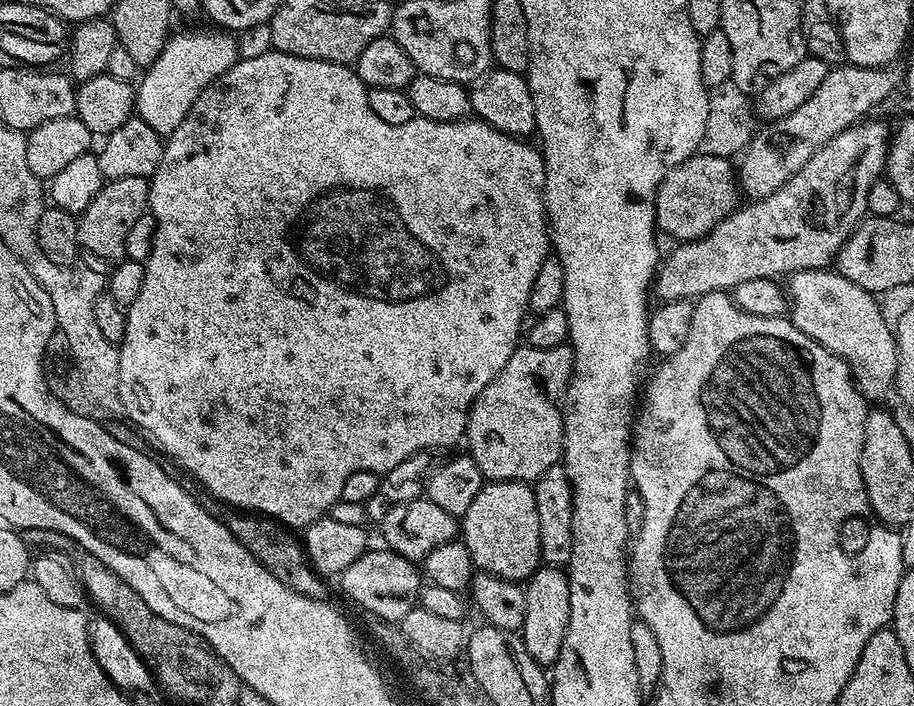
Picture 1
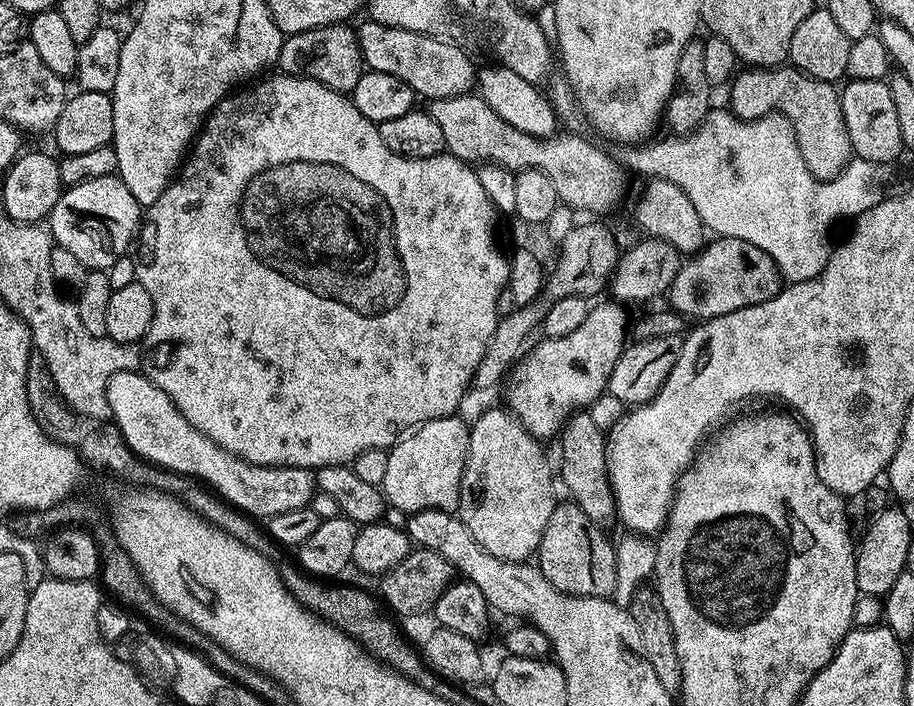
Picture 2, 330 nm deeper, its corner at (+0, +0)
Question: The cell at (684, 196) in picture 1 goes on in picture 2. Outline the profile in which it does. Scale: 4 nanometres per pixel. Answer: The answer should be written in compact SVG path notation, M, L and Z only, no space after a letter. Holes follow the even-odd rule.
M465 94L451 96L441 100L431 101L430 111L434 122L442 129L445 149L459 160L473 166L481 164L497 164L509 171L524 172L527 168L538 170L554 182L554 190L558 194L561 205L567 205L577 213L581 212L608 212L620 204L624 196L624 172L620 164L608 152L603 152L596 144L591 144L584 136L560 136L553 134L547 139L540 139L515 129L509 122L504 121L490 108L479 94Z

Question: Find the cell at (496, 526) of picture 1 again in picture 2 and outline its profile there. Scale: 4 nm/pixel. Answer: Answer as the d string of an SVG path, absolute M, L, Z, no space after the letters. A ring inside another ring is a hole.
M507 407L488 408L475 421L471 421L468 430L468 457L464 463L464 473L462 474L462 482L460 483L460 507L458 515L464 526L470 530L470 534L474 534L474 538L483 548L490 550L490 554L494 554L494 558L502 558L503 560L527 561L529 558L537 555L540 543L542 542L542 534L546 530L546 522L550 522L550 514L556 509L558 497L556 497L556 488L558 492L558 484L554 479L554 468L548 465L548 456L544 453L545 445L537 440L535 436L526 430L526 426L522 426L522 422L518 422L518 418Z

